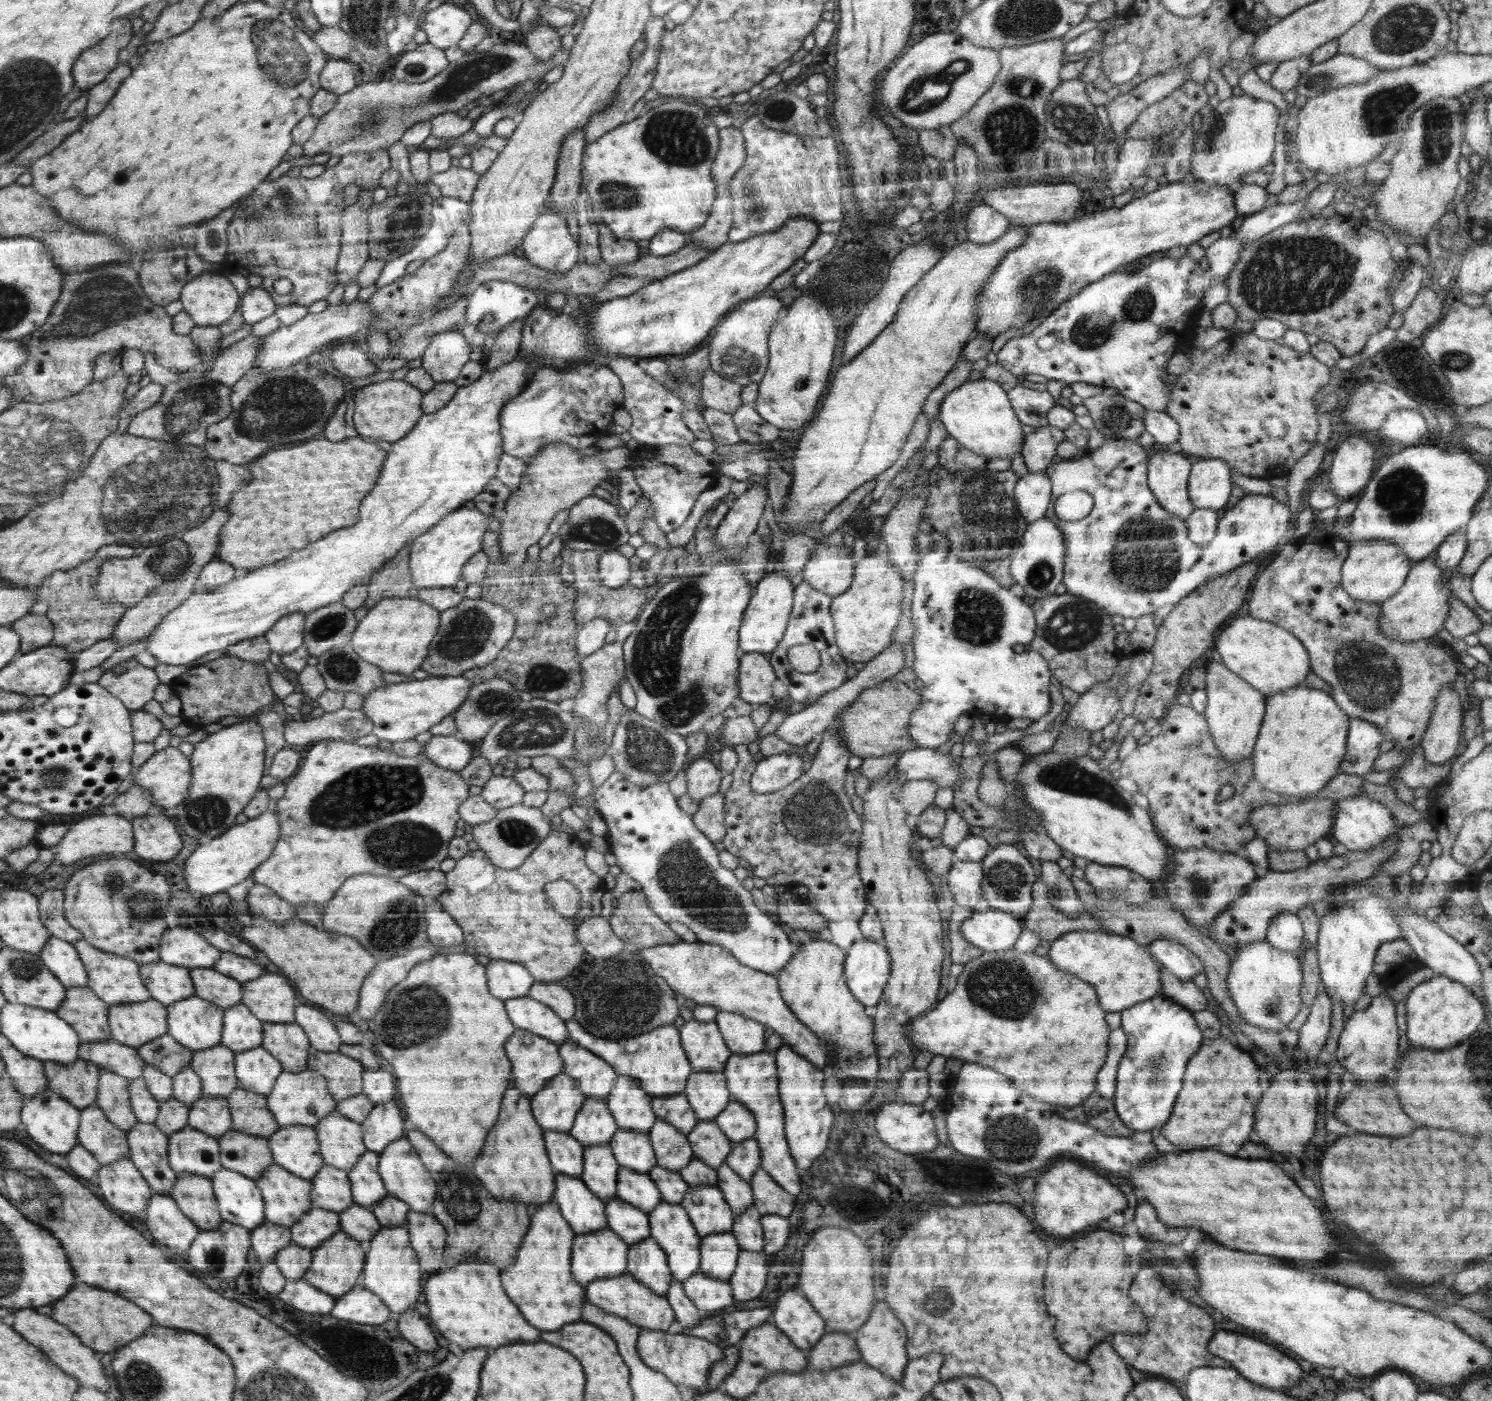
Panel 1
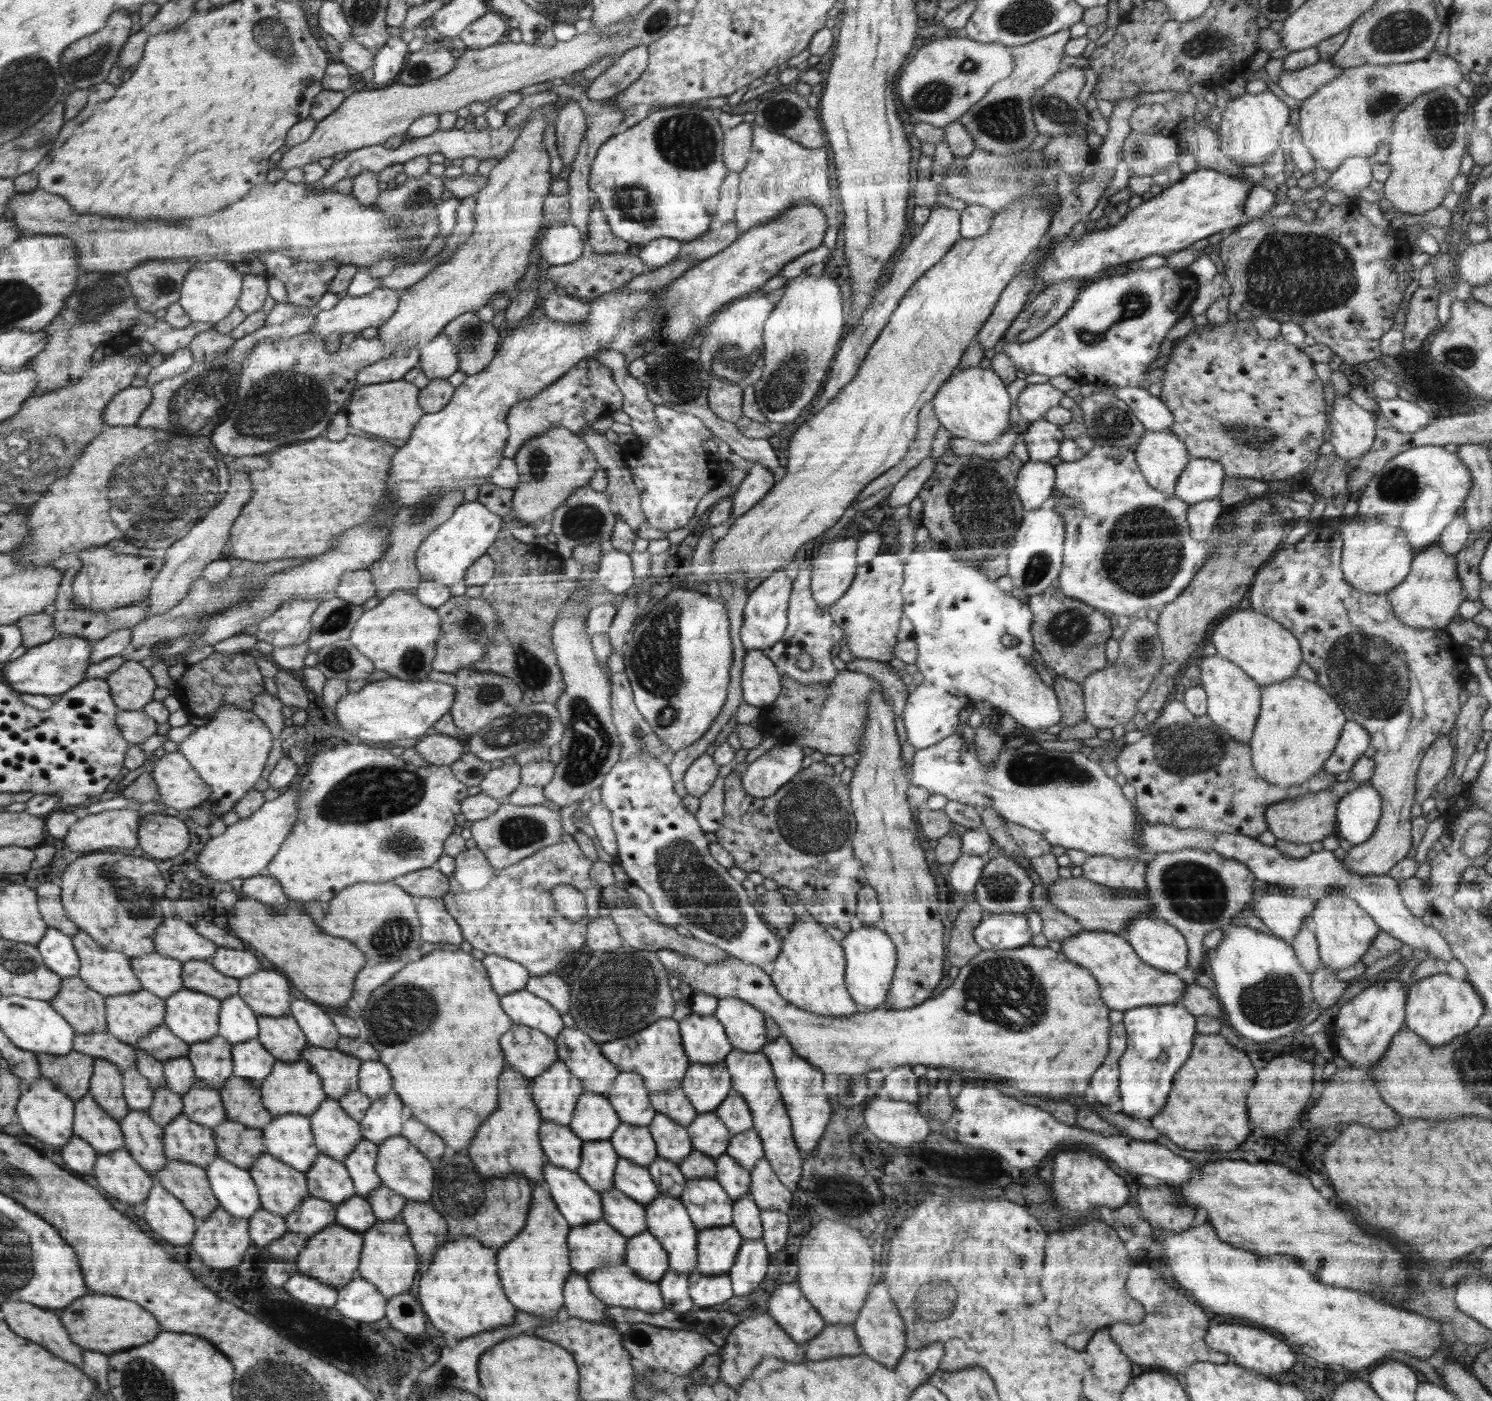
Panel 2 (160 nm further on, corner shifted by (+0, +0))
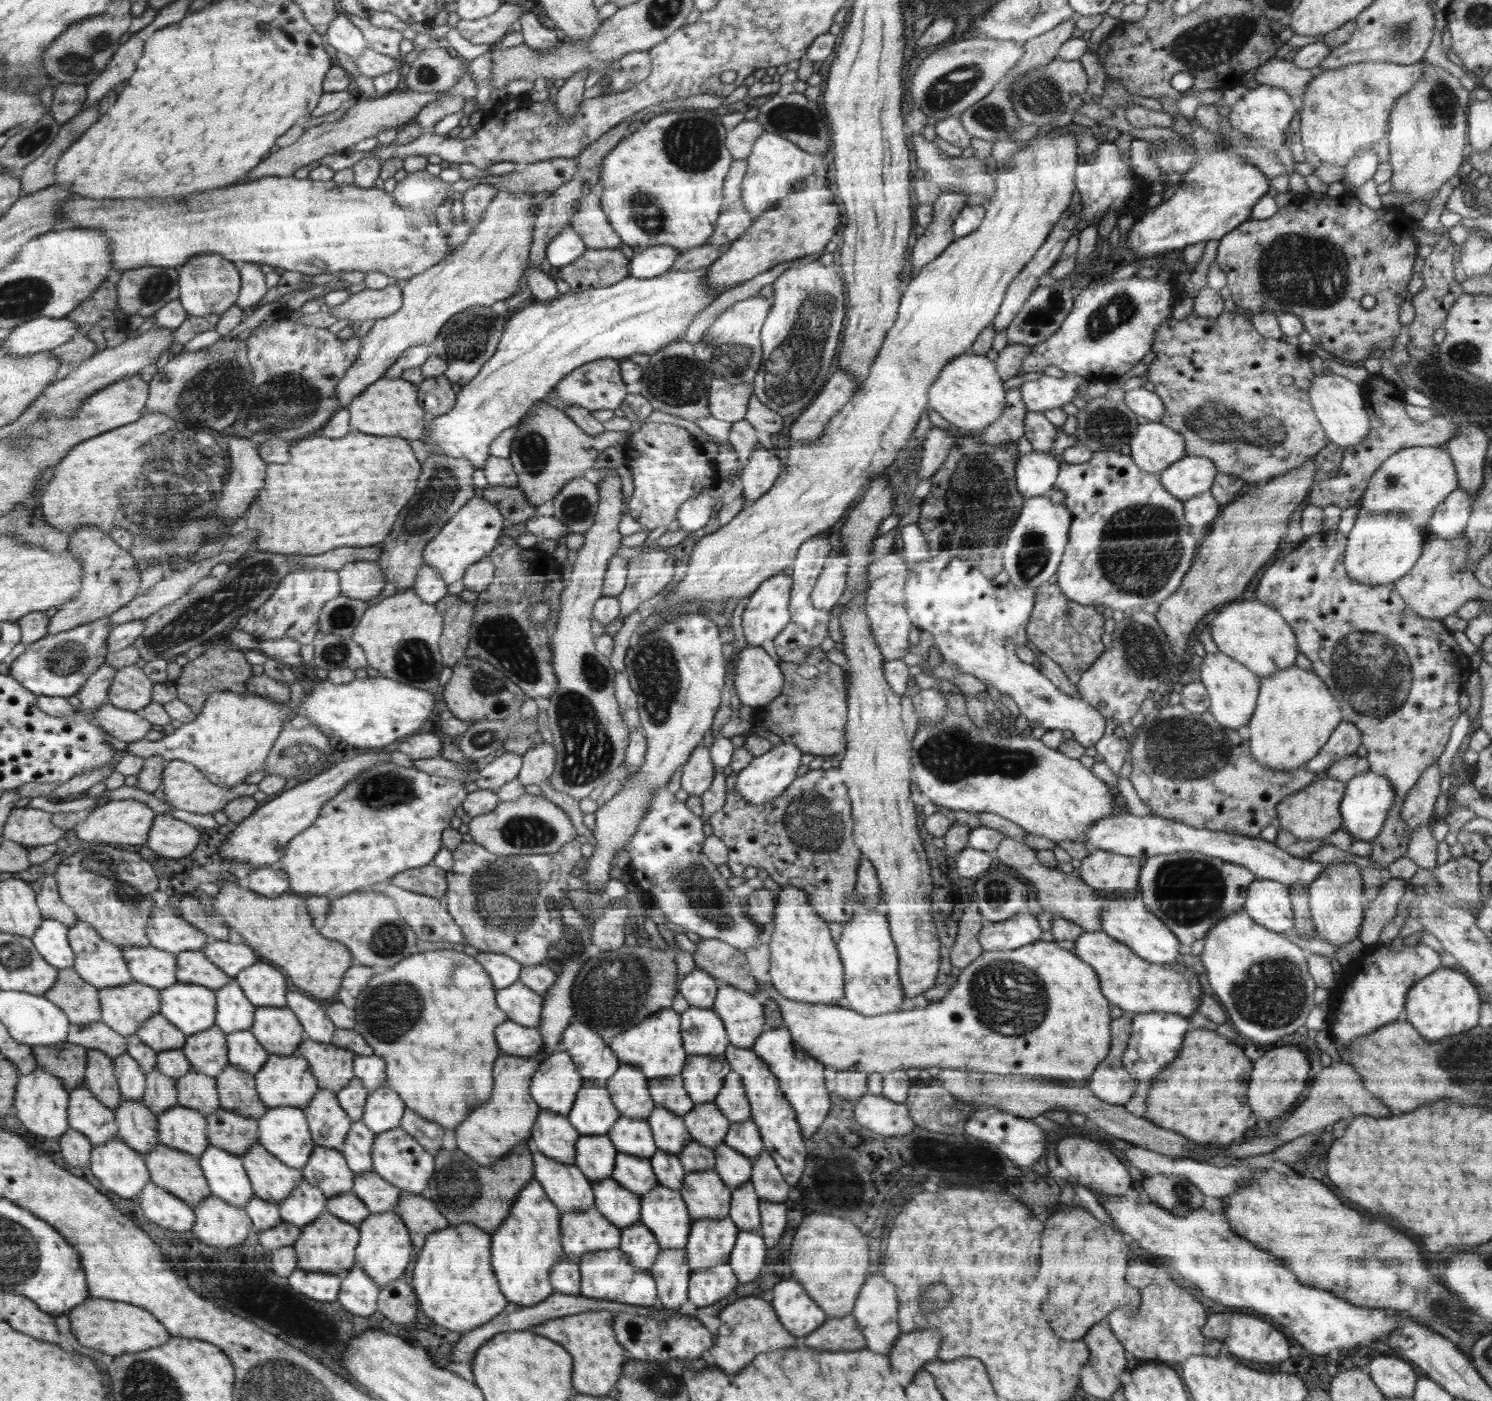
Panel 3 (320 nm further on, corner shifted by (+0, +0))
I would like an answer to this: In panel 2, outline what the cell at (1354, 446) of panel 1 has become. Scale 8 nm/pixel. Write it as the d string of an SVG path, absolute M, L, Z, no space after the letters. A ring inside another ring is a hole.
M1336 395L1332 402L1332 412L1330 412L1330 430L1332 430L1332 440L1334 454L1346 462L1354 461L1363 457L1372 449L1377 433L1377 425L1374 416L1364 408L1355 404L1349 396Z

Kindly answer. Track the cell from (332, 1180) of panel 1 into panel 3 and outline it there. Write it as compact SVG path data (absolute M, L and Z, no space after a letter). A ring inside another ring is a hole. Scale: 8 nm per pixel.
M316 1145L310 1160L302 1168L303 1178L312 1186L320 1187L331 1198L338 1192L350 1191L355 1184L355 1172L347 1165L338 1149Z

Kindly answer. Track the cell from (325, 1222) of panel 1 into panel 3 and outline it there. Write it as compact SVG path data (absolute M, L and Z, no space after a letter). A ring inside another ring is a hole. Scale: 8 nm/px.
M302 1178L302 1184L279 1204L279 1215L300 1228L316 1222L327 1208L328 1196L320 1187L312 1186Z

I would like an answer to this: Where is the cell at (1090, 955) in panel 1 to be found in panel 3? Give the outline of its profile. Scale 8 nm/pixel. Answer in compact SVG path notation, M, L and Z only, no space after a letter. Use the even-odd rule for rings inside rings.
M1102 930L1086 931L1075 940L1074 954L1092 966L1100 980L1102 994L1129 1013L1178 1013L1191 1018L1200 1006L1201 989L1197 974L1191 967L1172 963L1152 964L1140 958L1123 942L1106 935Z

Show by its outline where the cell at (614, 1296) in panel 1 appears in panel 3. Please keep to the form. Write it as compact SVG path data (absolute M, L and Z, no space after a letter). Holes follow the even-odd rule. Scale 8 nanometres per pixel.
M619 1248L584 1253L579 1260L580 1294L588 1298L651 1307L659 1302L655 1277L636 1267Z

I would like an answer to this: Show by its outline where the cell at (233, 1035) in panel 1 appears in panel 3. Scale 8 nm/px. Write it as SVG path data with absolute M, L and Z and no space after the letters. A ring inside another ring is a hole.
M232 978L232 982L224 985L222 989L215 990L215 994L218 999L216 1026L219 1026L226 1035L252 1029L257 1008L243 993L236 978Z

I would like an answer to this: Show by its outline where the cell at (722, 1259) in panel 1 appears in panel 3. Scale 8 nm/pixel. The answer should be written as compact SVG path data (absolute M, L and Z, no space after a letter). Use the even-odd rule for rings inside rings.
M730 1217L693 1220L684 1250L690 1268L710 1269L728 1262L739 1233Z

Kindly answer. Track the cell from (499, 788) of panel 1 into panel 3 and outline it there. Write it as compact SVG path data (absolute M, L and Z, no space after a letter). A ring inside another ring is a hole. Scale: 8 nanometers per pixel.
M504 753L478 770L475 779L479 789L496 792L505 782L514 780L521 769L521 756L516 753Z

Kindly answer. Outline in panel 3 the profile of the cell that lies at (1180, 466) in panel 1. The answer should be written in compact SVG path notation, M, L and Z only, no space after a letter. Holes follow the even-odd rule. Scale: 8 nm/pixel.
M1141 421L1129 445L1136 466L1158 476L1187 456L1185 438L1161 422Z

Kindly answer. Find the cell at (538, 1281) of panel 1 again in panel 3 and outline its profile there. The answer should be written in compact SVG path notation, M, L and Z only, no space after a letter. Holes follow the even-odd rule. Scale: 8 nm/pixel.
M532 1182L520 1202L515 1202L510 1216L502 1228L491 1234L492 1265L499 1279L500 1290L508 1294L508 1300L517 1305L532 1306L546 1300L555 1293L550 1272L562 1261L561 1214L559 1207L547 1197L543 1185Z

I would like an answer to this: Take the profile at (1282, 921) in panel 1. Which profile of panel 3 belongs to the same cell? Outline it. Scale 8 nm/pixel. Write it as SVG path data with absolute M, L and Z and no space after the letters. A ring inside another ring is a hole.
M1272 880L1252 882L1243 909L1254 922L1276 933L1285 933L1294 926L1289 886Z

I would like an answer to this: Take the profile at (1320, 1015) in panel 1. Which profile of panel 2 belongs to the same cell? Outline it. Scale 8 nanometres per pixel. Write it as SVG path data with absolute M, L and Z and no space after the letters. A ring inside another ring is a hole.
M1322 964L1311 974L1312 998L1320 1006L1321 1014L1338 1003L1346 990L1346 984L1346 981L1340 981L1334 972Z

